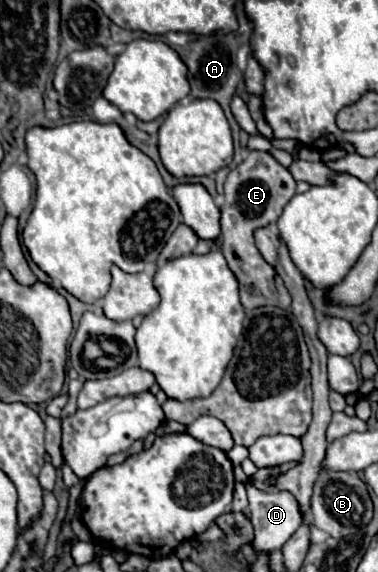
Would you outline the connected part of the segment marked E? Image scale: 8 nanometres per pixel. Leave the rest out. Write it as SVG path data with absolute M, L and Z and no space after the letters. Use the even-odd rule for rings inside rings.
M250 151L246 159L230 171L224 183L224 205L220 229L222 229L222 253L238 277L240 283L240 297L244 309L256 309L274 305L280 309L290 307L290 293L284 289L282 281L278 279L274 267L264 261L260 251L254 245L254 229L276 221L290 197L296 193L296 181L286 167L282 167L270 153L266 151Z

